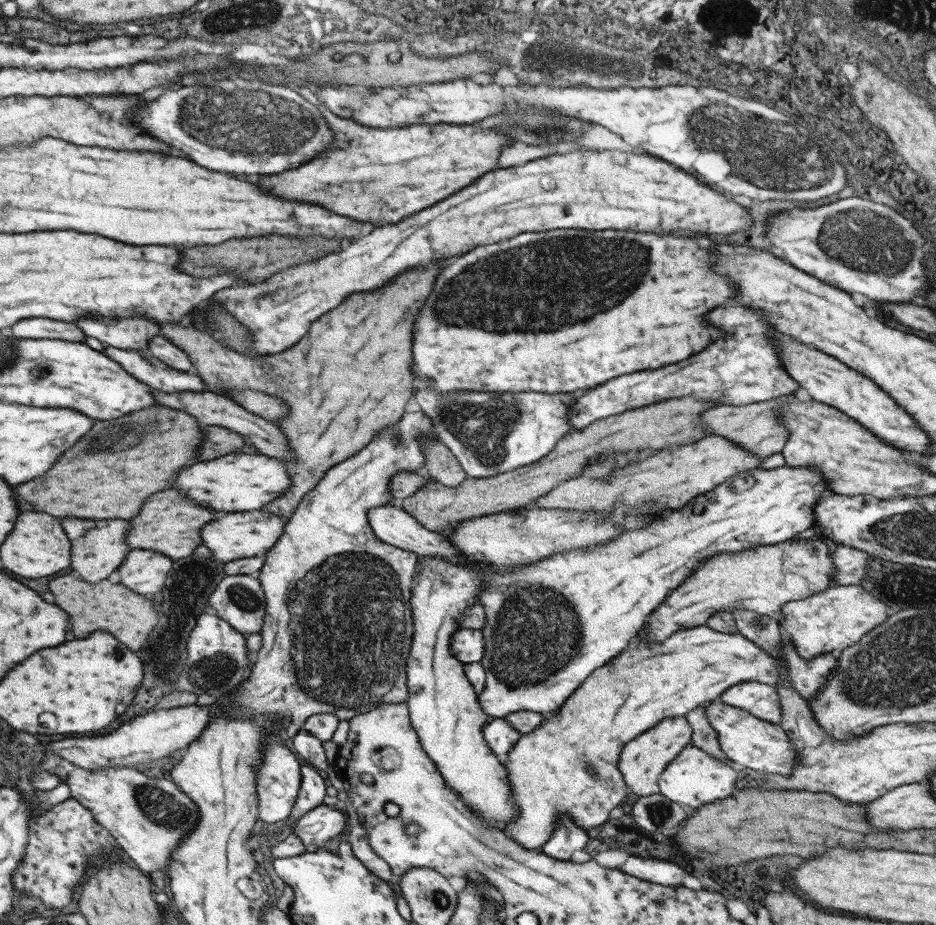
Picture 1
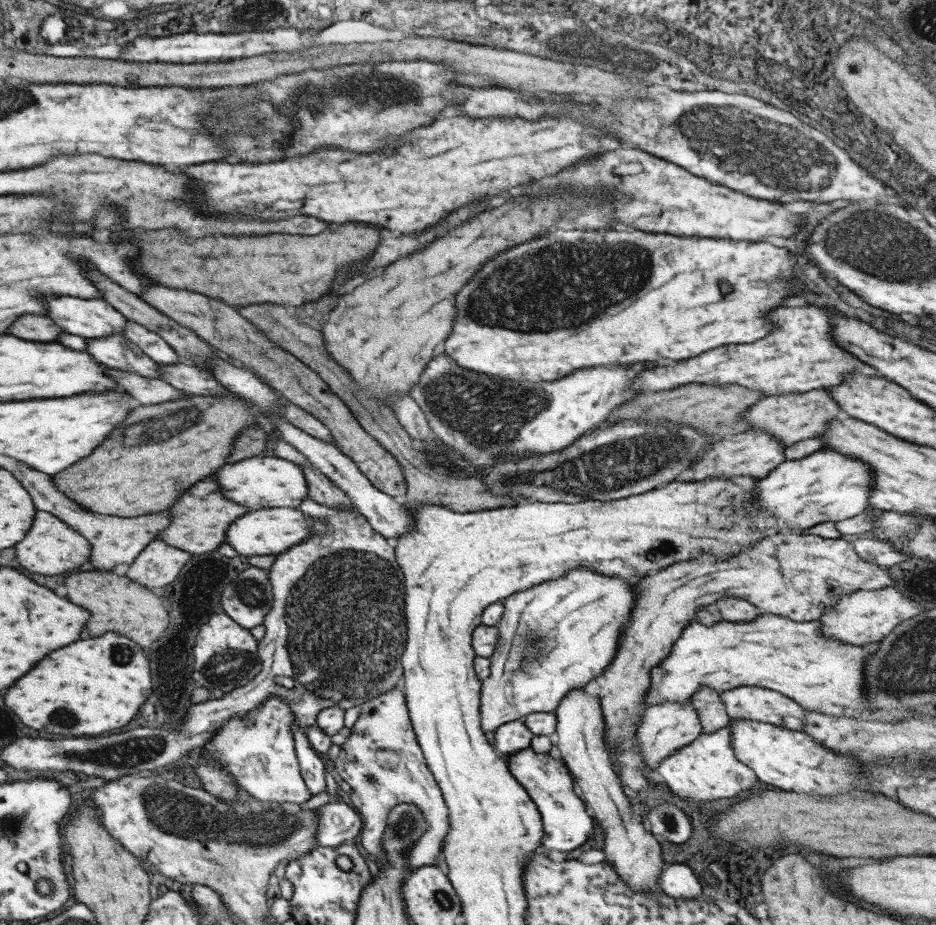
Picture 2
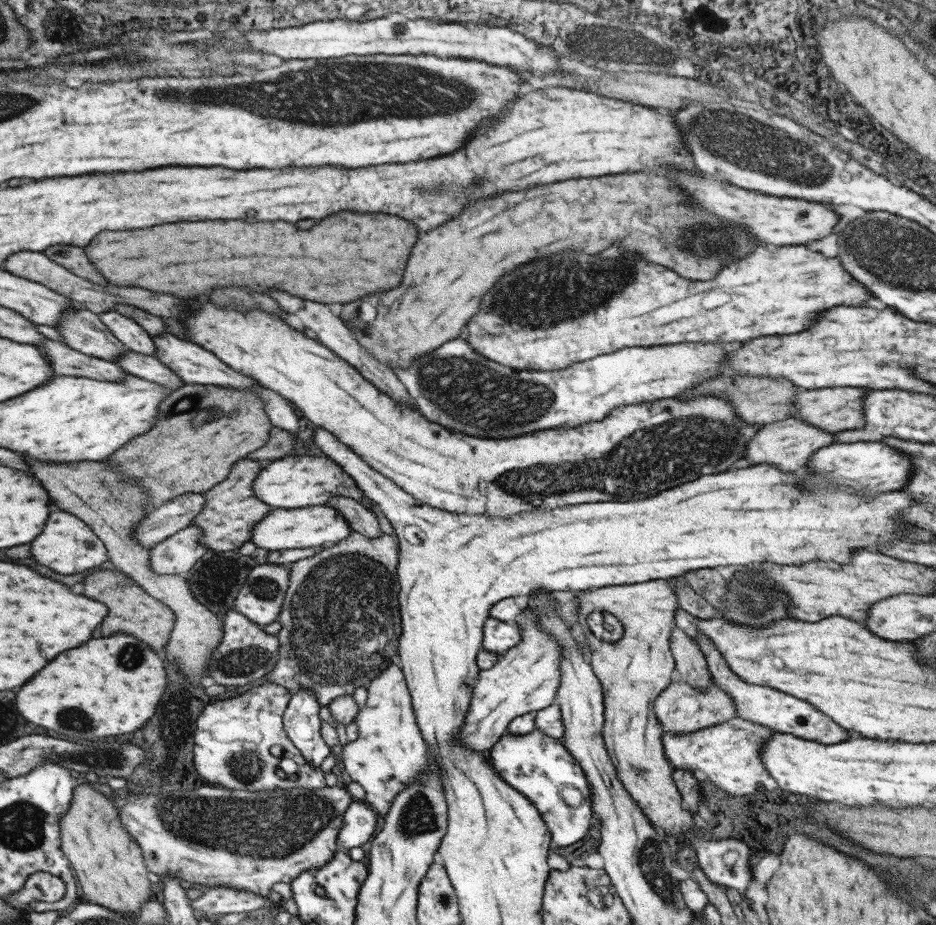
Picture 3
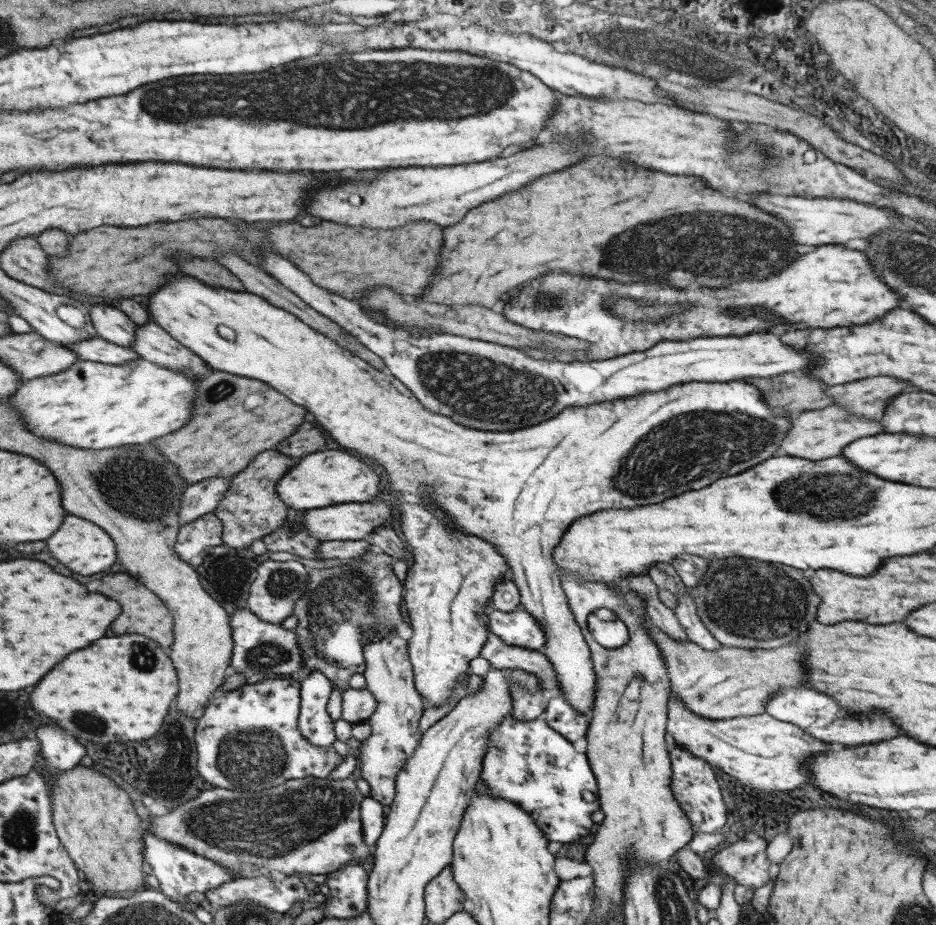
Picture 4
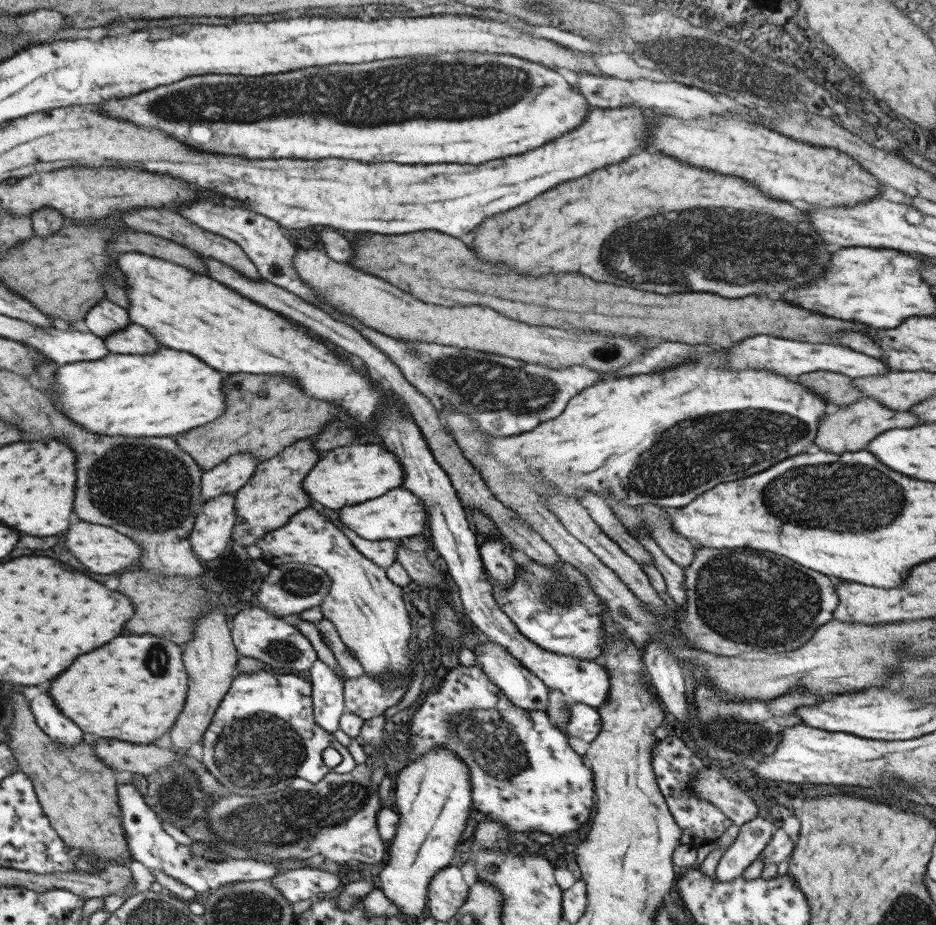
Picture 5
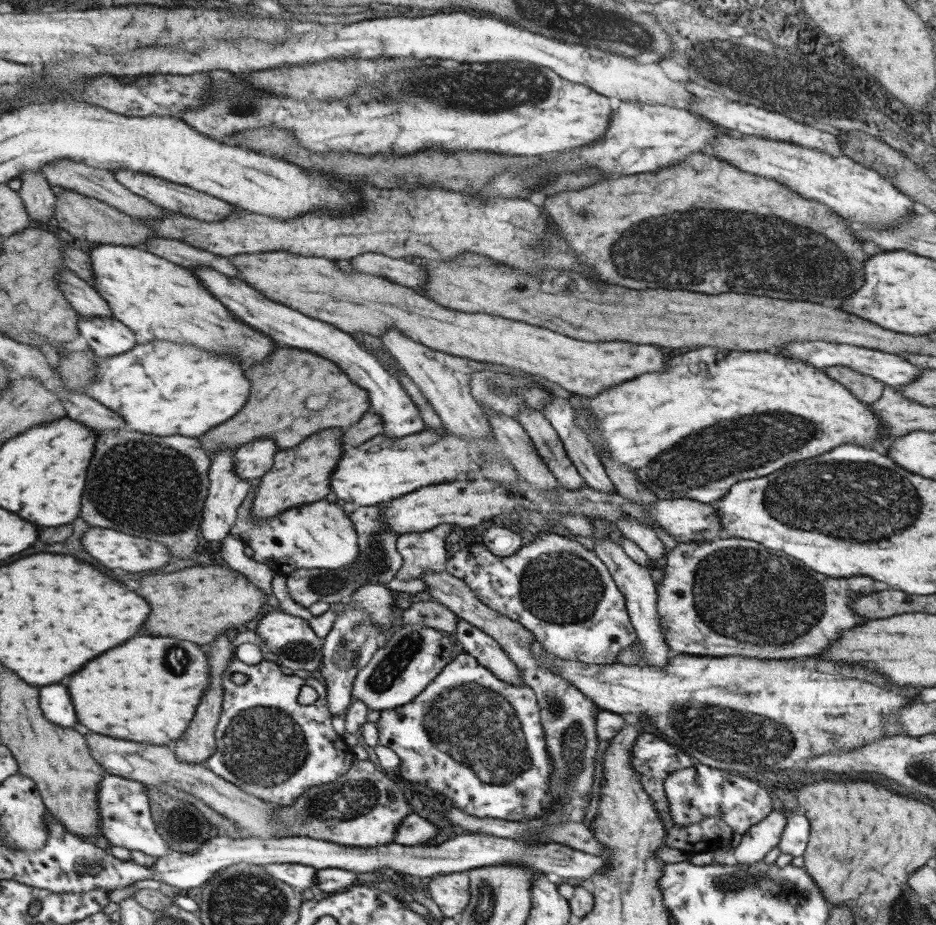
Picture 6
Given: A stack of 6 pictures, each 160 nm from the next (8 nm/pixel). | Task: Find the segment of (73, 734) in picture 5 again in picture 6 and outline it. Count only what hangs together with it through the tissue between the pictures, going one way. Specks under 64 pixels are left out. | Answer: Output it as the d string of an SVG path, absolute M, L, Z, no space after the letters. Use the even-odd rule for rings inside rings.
M51 684L43 688L43 712L47 712L47 720L63 728L73 728L75 724L75 710L65 686Z

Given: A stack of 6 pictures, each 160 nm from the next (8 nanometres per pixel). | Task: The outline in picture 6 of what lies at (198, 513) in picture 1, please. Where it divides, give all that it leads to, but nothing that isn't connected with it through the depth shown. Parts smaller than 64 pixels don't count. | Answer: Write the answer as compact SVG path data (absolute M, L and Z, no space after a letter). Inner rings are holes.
M323 429L310 434L301 443L286 449L277 449L271 468L260 477L259 487L251 501L251 513L255 520L267 520L303 504L329 498L330 474L345 451L342 446L342 429Z

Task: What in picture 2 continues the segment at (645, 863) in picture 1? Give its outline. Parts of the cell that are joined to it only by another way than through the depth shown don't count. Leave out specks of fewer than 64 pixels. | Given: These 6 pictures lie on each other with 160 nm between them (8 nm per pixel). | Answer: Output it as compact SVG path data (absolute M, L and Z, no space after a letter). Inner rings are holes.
M683 863L664 866L658 878L658 888L673 898L697 898L702 896L701 886L691 869Z

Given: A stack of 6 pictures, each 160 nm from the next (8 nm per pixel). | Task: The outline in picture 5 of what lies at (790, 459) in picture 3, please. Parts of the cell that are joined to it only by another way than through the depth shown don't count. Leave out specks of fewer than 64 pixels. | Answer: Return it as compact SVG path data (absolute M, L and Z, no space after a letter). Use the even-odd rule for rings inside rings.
M861 397L853 404L826 411L820 416L817 432L814 436L814 449L839 454L840 452L857 452L863 450L880 432L892 428L911 428L919 422L911 411L896 411L883 406L874 398Z

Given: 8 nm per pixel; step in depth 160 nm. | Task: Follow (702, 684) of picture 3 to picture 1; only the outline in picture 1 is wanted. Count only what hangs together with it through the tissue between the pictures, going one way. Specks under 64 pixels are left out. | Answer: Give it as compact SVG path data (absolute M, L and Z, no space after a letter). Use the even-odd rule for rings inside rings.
M701 704L697 706L697 708L686 712L683 716L687 719L687 722L692 730L690 743L695 748L699 748L700 751L706 752L712 757L725 761L727 766L732 766L737 771L737 767L724 757L724 754L719 748L715 729L711 726L711 723L706 717L706 705L707 704Z

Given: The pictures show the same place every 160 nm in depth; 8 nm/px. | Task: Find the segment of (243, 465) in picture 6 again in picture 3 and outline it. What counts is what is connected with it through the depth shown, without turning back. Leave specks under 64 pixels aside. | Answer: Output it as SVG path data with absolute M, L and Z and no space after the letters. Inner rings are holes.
M183 494L149 512L133 528L133 537L142 547L151 548L161 540L185 529L203 509L203 496Z

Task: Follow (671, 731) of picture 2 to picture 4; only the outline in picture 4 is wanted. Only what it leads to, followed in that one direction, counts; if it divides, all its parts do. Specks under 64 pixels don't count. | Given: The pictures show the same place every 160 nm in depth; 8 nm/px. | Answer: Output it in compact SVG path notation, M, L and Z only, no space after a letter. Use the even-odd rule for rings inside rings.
M649 618L647 619L647 633L649 633L654 645L657 647L657 650L662 656L662 664L665 665L671 693L673 693L691 712L694 712L697 716L707 717L711 720L731 719L743 716L757 716L758 714L764 712L767 701L776 690L779 690L780 688L799 688L802 686L802 682L806 680L806 672L804 671L804 664L802 663L802 660L804 660L804 656L806 656L808 648L804 647L803 643L783 645L776 649L743 649L733 647L719 647L716 651L708 651L691 641L676 641L674 638L667 636L667 634L659 632L659 630L657 630L657 628L655 628L655 626L649 622Z

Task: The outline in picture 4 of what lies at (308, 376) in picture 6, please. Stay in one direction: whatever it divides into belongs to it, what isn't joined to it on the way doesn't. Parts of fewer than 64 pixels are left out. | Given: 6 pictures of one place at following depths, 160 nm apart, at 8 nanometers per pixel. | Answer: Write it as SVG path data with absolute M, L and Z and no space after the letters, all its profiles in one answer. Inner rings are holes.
M211 371L205 378L196 382L194 406L195 416L184 424L183 428L167 436L161 436L159 440L153 440L153 445L159 448L159 452L165 454L165 458L176 466L184 487L211 477L230 478L243 470L261 451L274 449L282 440L289 438L304 420L309 419L304 406L293 404L284 394L277 392L268 384L219 371ZM261 395L263 403L249 410L249 396L261 398Z

